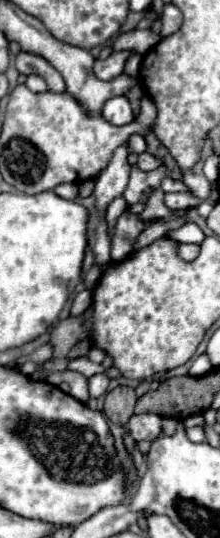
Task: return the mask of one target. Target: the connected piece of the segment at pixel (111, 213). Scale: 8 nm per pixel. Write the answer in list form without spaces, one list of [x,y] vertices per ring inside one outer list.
[[[122,196],[113,200],[108,206],[106,211],[106,221],[108,223],[108,233],[110,238],[112,238],[114,234],[114,226],[117,218],[127,209],[127,207],[128,204]]]

